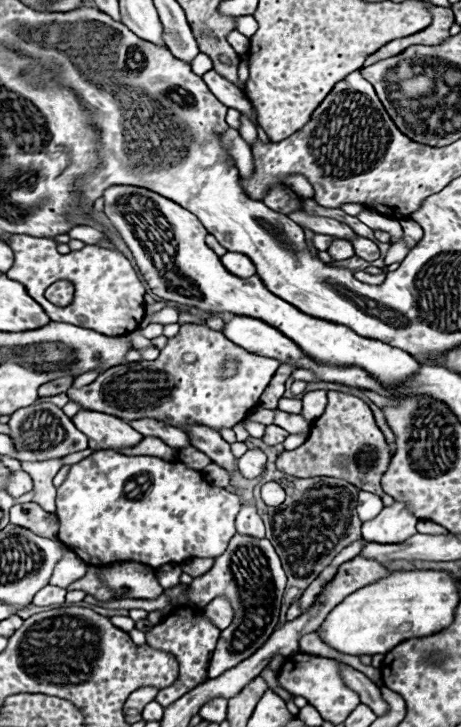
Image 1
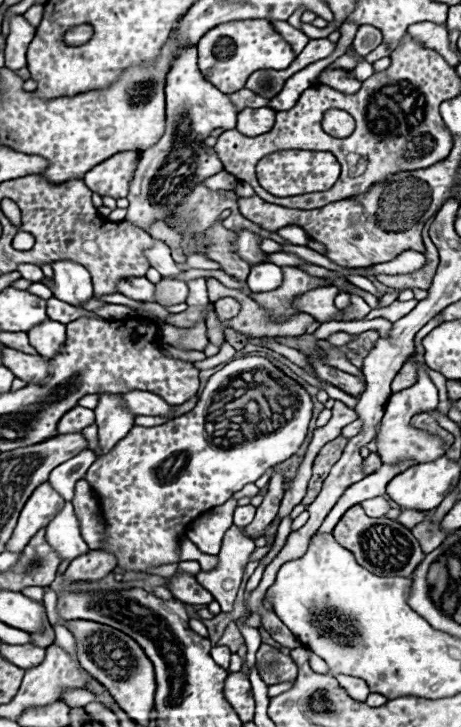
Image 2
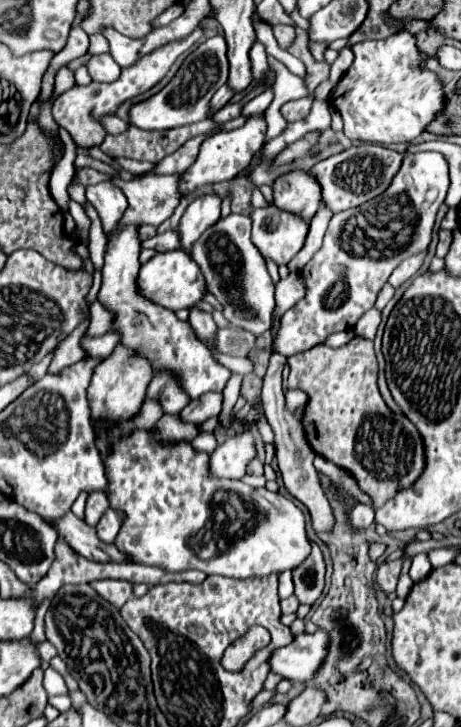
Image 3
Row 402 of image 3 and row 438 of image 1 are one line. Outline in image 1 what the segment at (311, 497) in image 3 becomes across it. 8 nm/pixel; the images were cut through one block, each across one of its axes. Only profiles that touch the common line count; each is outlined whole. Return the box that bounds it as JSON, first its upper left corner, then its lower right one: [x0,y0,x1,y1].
[264,424,288,446]

